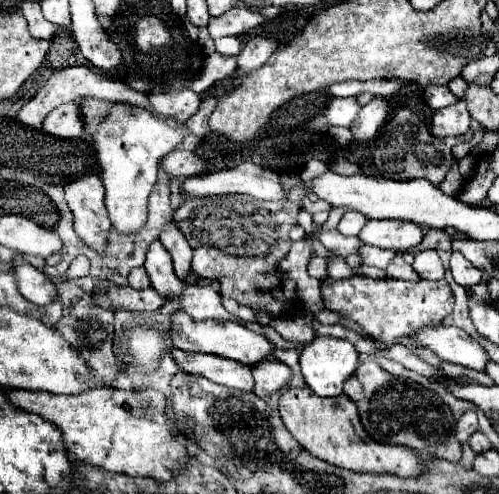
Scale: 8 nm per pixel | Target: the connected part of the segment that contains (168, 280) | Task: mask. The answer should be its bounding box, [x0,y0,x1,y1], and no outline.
[144,240,184,300]

